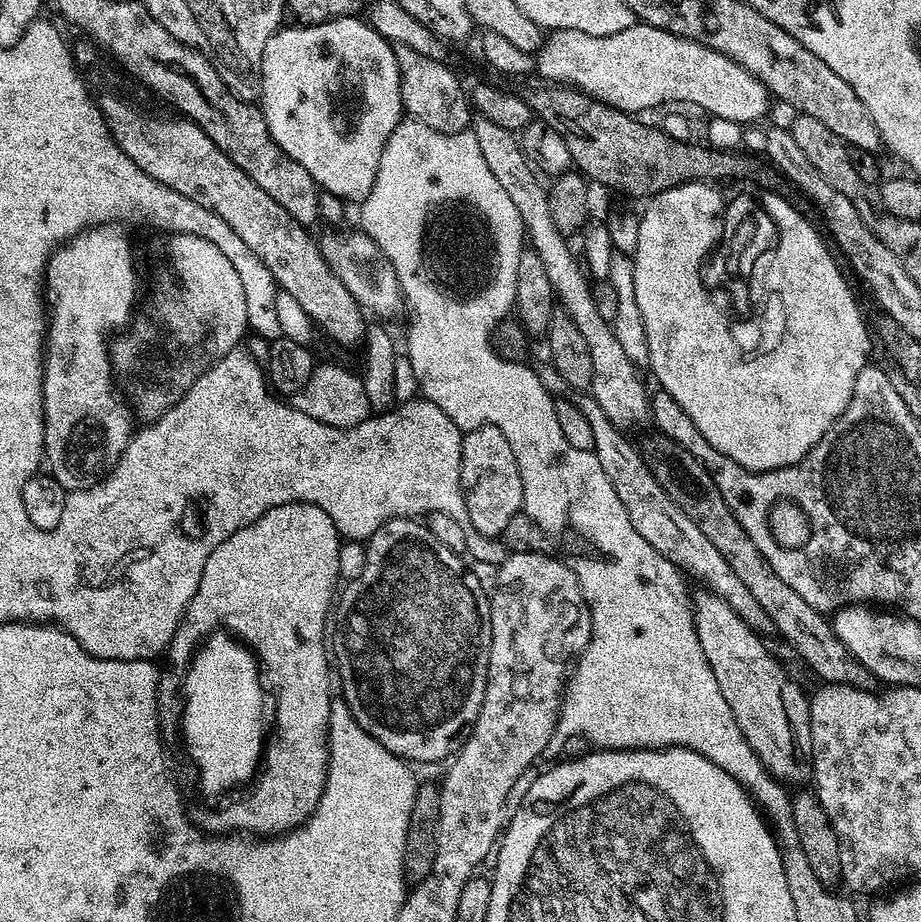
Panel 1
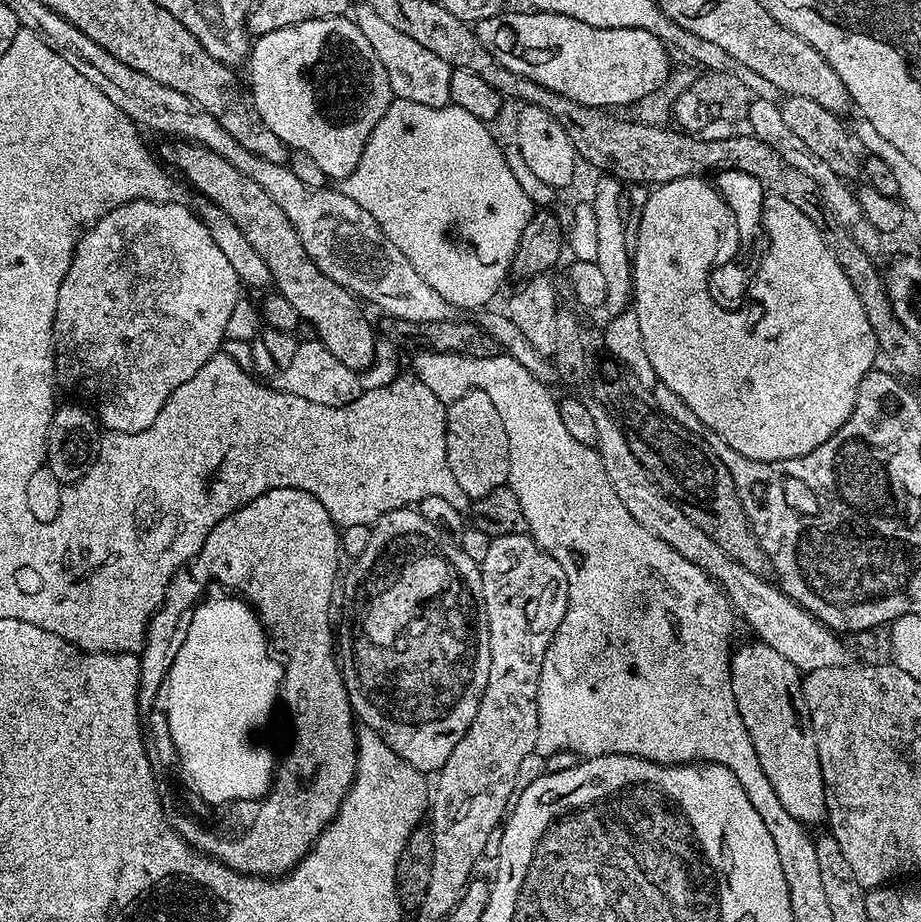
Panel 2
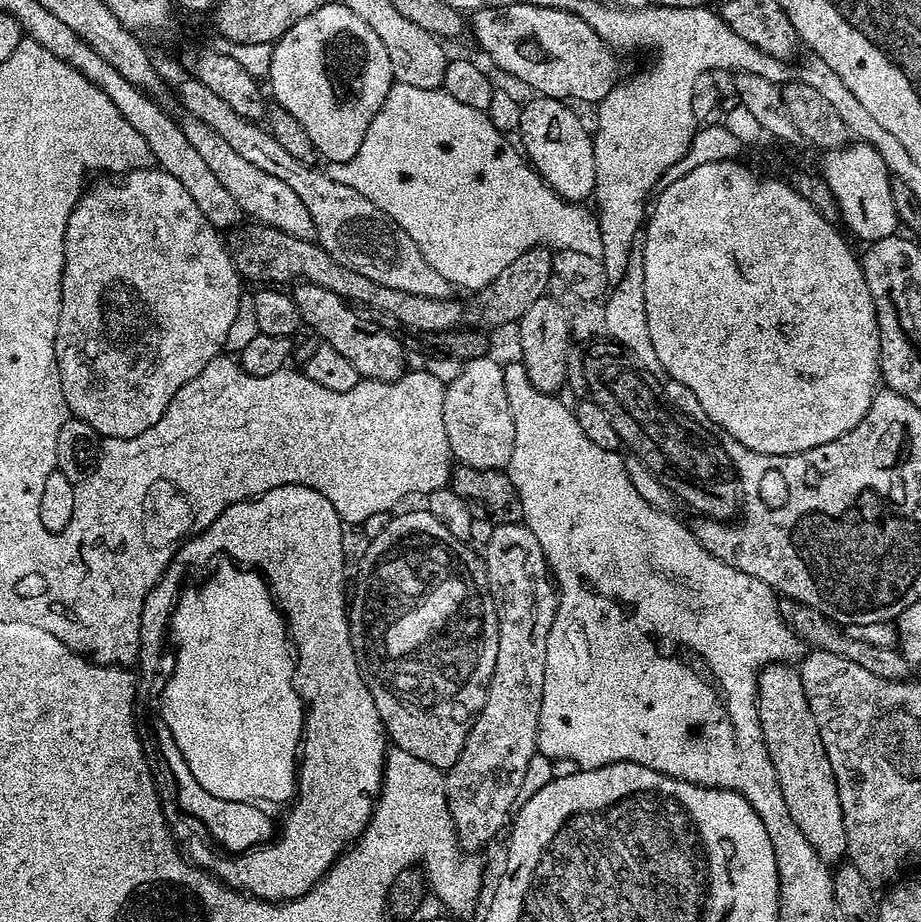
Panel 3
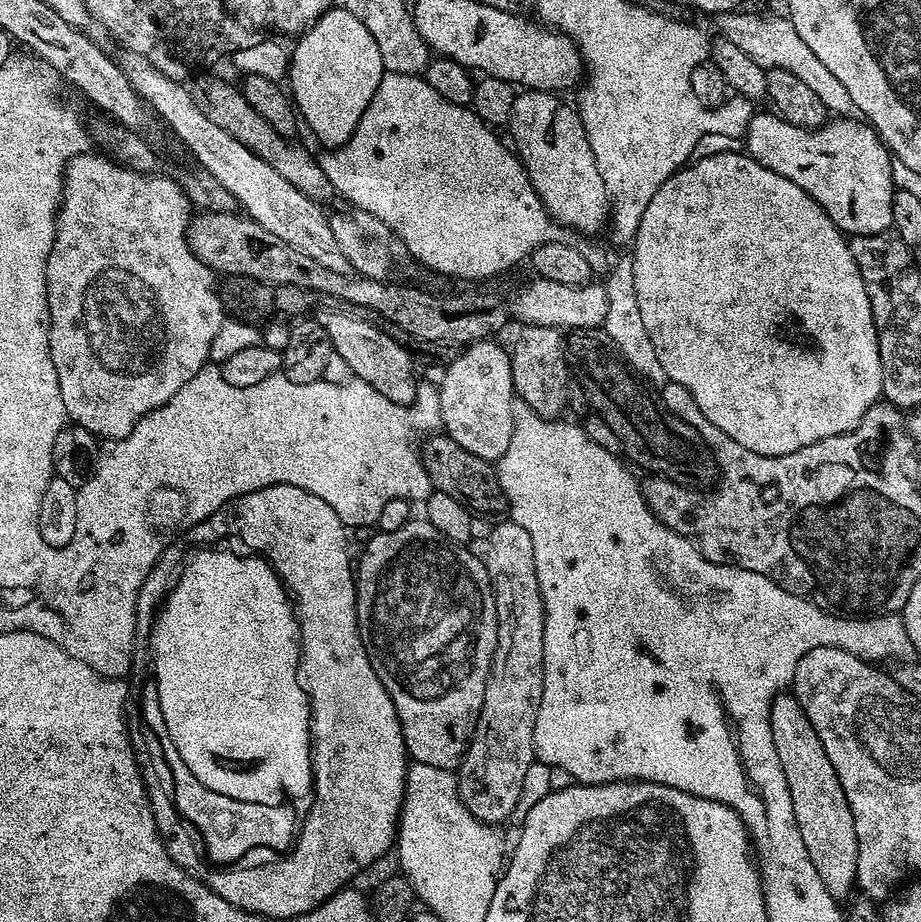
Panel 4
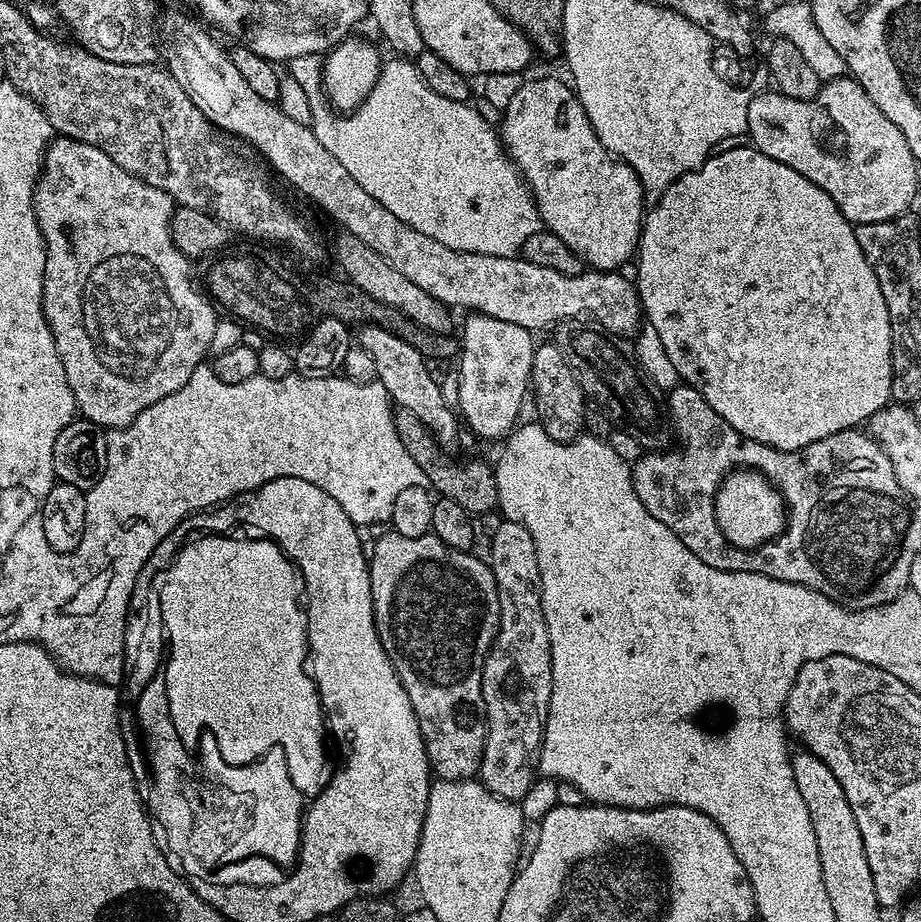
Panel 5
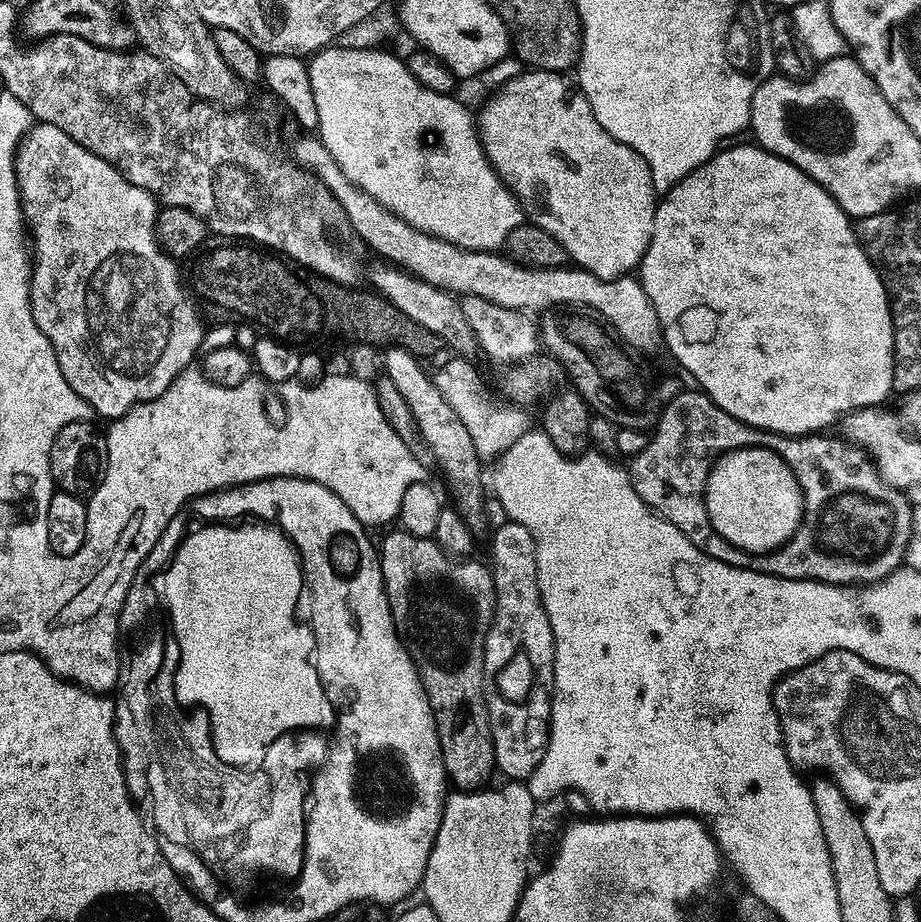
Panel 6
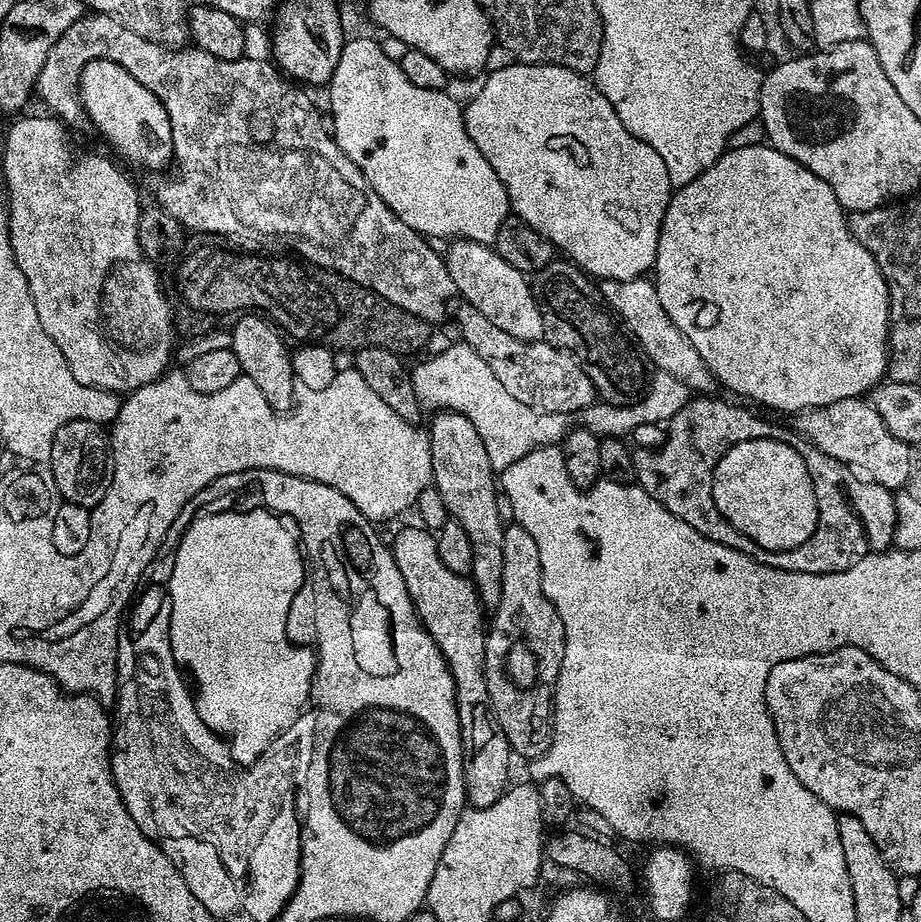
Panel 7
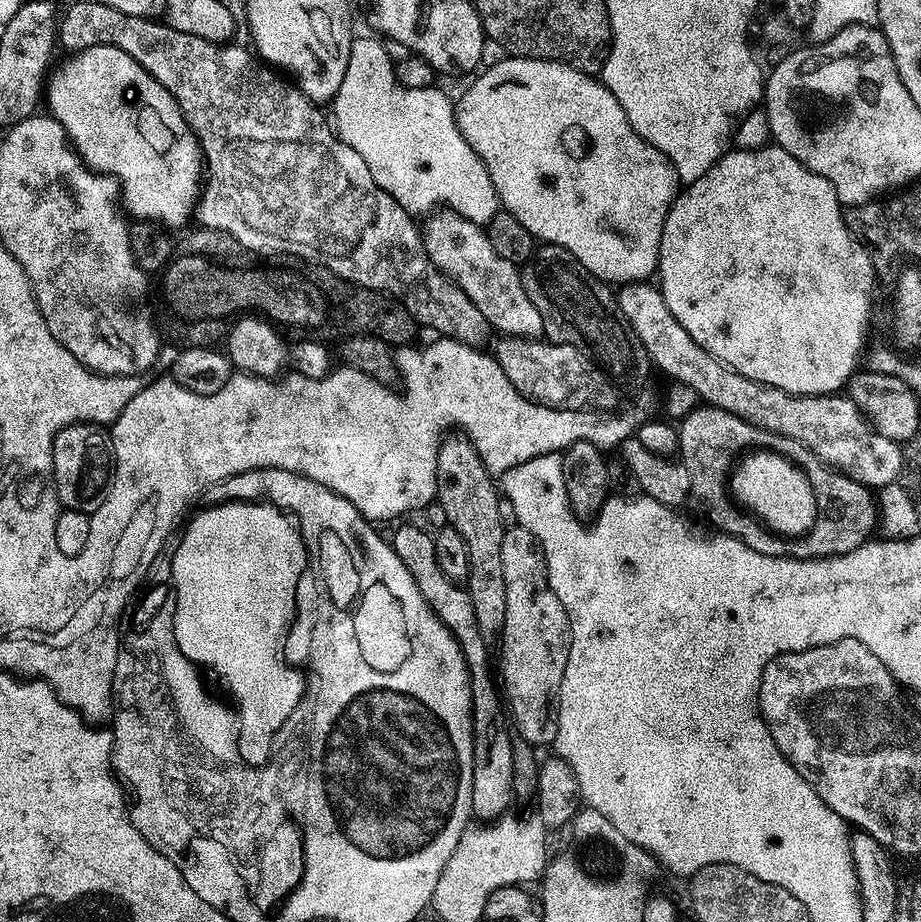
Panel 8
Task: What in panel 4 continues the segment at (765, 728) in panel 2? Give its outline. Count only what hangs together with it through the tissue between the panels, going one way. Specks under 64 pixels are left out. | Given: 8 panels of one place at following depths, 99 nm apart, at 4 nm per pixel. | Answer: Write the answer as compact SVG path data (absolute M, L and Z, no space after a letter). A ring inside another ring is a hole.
M781 694L772 699L770 730L774 734L774 750L778 750L778 762L782 762L782 774L786 774L786 786L790 786L794 822L798 826L798 834L802 834L806 854L810 854L810 862L814 862L814 870L818 870L818 878L825 890L838 902L847 901L856 888L858 838L854 834L854 814L850 814L850 802L846 802L842 782L838 782L838 774L834 774L834 765L830 762L822 741L818 739L818 734L814 734L814 726L810 726L810 718L806 718L806 710L802 710L795 696Z

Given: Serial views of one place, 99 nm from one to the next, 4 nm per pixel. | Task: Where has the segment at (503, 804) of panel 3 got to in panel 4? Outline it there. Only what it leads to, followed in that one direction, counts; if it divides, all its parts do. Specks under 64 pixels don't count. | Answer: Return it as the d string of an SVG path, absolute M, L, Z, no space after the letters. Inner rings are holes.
M510 518L500 523L504 522L489 534L486 555L492 593L496 596L496 649L480 720L458 769L462 802L474 818L493 826L515 810L524 792L536 756L534 726L544 689L544 603L534 566L534 542L530 542L530 534L522 526Z

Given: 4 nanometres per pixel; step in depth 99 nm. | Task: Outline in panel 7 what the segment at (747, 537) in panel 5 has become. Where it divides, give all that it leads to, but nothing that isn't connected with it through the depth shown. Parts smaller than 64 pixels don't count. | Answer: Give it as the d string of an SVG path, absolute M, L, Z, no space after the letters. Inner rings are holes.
M748 439L728 448L713 472L712 502L761 551L796 549L817 528L817 496L806 462L792 446L774 439Z

